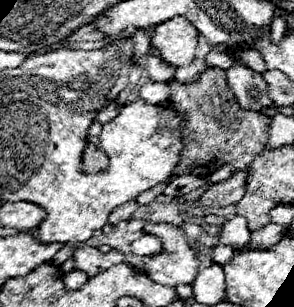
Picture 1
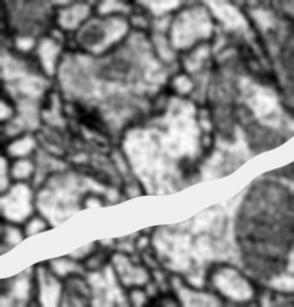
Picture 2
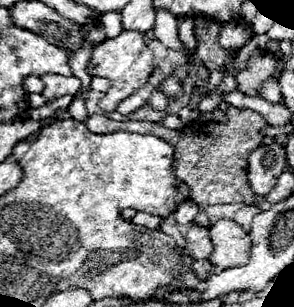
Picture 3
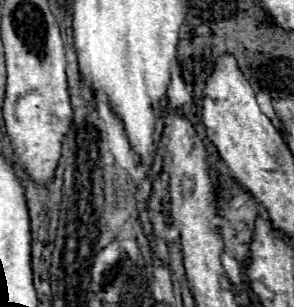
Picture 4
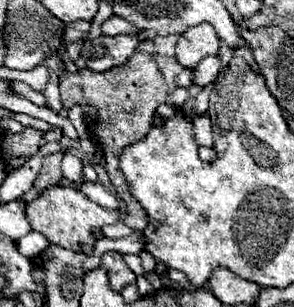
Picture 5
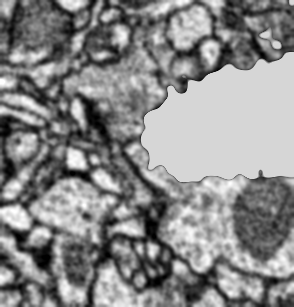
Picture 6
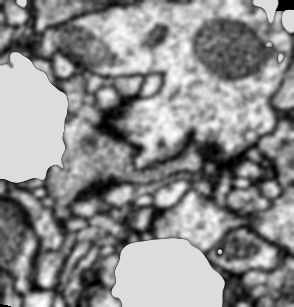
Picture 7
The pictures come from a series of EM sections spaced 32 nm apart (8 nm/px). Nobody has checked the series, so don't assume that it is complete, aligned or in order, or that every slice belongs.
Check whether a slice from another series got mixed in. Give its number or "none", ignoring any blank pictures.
4

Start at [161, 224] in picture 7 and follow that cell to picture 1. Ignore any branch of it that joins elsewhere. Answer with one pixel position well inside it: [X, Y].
[176, 263]

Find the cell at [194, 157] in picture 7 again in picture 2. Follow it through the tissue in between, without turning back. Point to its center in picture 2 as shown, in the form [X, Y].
[114, 93]

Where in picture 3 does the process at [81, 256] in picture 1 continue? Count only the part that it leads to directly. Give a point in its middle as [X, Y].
[54, 85]

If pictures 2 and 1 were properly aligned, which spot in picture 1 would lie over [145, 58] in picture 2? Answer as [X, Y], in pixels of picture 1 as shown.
[202, 87]

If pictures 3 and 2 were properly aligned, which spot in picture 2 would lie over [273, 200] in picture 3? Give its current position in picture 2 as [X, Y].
[130, 8]

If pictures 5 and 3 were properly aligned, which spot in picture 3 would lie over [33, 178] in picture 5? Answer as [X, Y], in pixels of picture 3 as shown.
[167, 42]

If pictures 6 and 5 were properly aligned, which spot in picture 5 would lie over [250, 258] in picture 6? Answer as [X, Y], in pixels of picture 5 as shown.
[248, 265]

